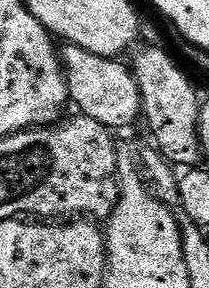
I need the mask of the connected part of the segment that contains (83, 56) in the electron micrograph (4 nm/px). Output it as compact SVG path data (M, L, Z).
M69 44L63 46L62 60L68 96L71 104L80 108L77 110L83 116L94 119L113 131L119 131L141 120L142 108L136 76L125 62L123 65L123 60L94 55L82 47Z

